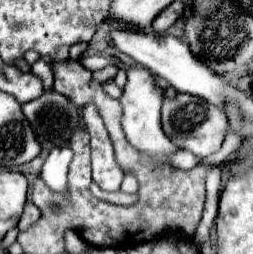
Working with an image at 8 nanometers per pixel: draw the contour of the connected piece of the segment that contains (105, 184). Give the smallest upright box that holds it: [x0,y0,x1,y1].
[82,103,122,191]

